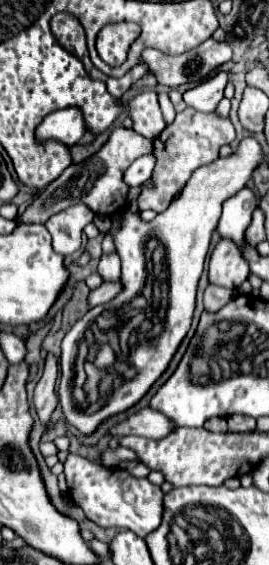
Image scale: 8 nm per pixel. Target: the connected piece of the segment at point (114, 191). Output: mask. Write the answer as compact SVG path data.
M115 128L107 140L107 144L89 160L81 164L71 164L57 180L53 180L45 192L39 192L33 204L25 210L23 216L19 216L21 222L33 224L39 222L43 224L47 218L53 214L69 208L71 204L83 202L87 204L95 214L105 214L111 216L115 212L123 212L127 208L127 184L123 182L123 172L139 158L145 154L151 154L153 142L139 136L131 128Z

